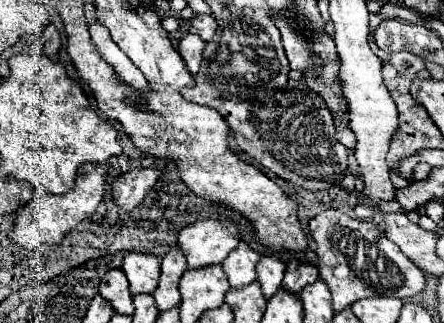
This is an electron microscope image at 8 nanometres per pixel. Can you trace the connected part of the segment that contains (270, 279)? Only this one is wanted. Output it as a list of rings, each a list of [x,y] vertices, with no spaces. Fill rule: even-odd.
[[[264,255],[258,265],[256,265],[256,273],[258,273],[258,281],[262,285],[262,293],[266,299],[270,299],[280,283],[282,283],[282,277],[284,277],[284,271],[286,271],[286,263],[278,257],[278,255]]]

